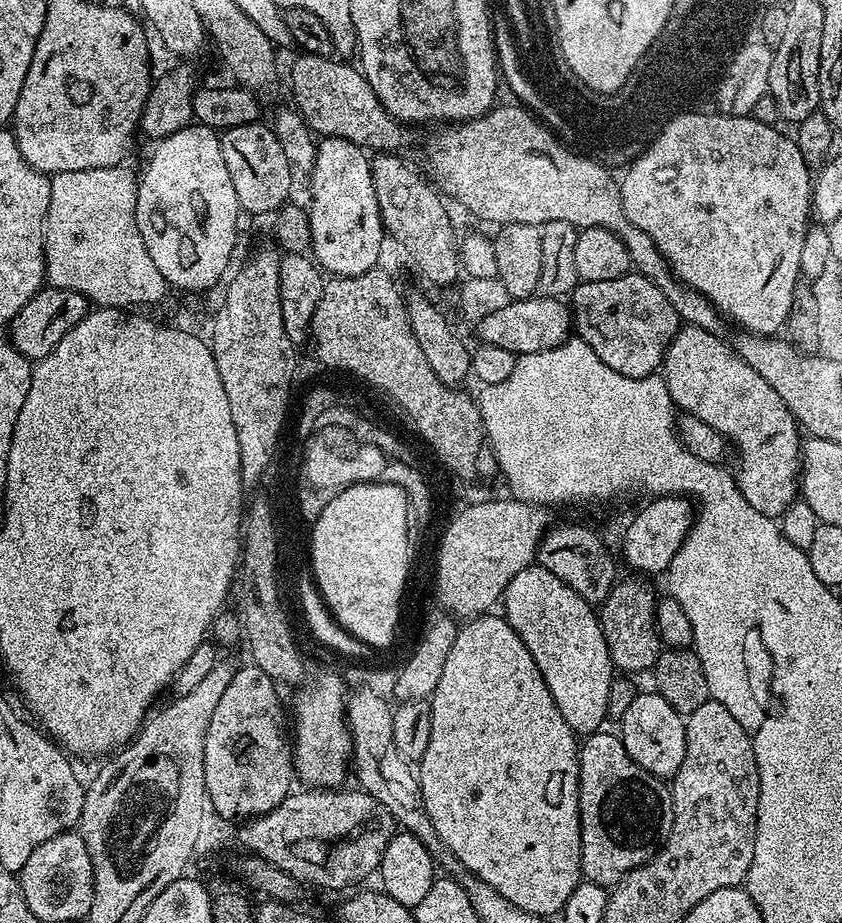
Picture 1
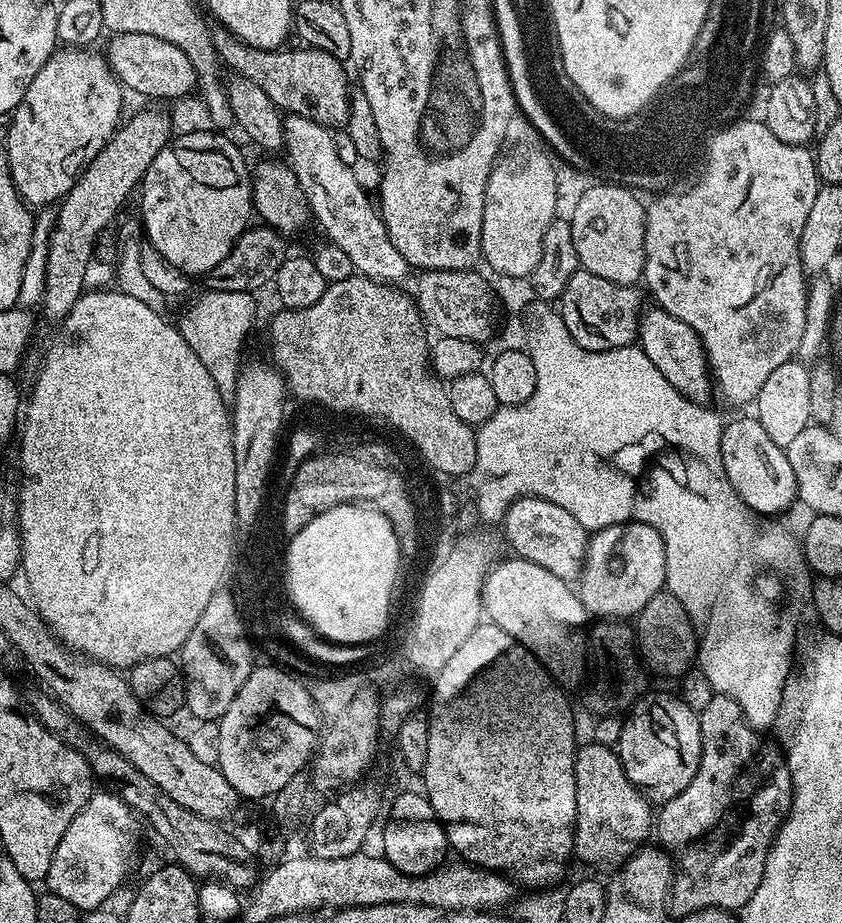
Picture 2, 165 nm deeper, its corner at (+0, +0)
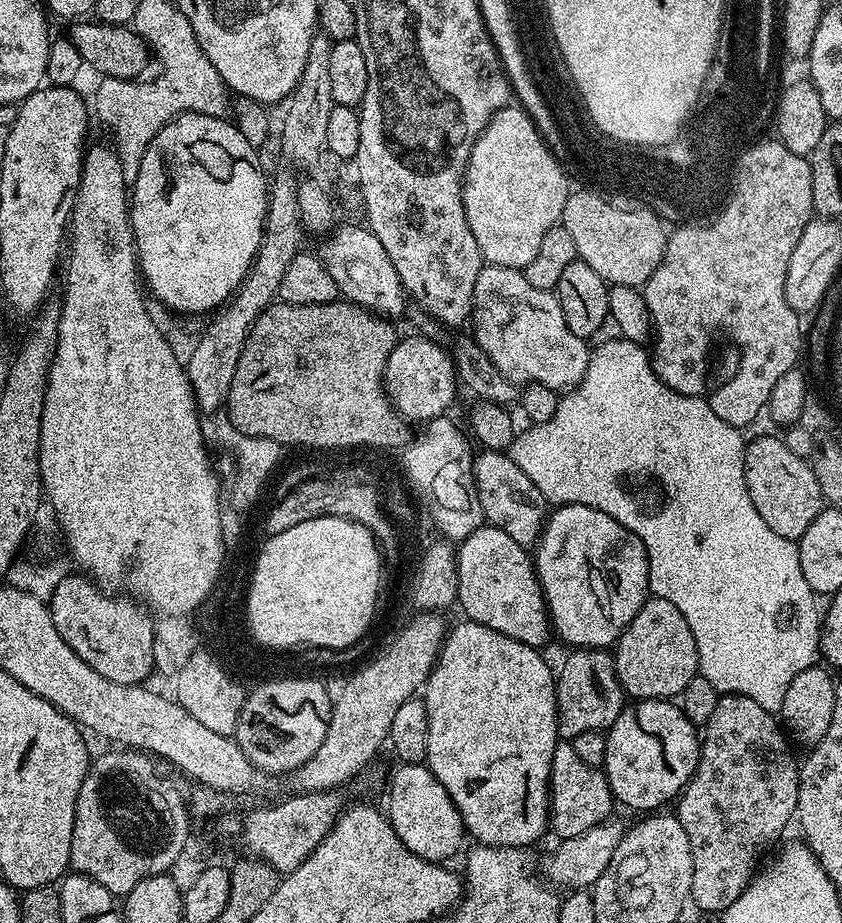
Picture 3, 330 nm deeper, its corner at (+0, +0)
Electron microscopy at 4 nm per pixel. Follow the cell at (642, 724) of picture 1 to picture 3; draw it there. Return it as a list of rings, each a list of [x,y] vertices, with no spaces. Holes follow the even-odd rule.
[[[637,700],[629,703],[618,714],[606,732],[606,758],[602,769],[613,797],[628,808],[637,808],[640,814],[660,810],[667,800],[675,801],[684,791],[700,761],[700,742],[697,725],[691,724],[679,703],[672,700]]]

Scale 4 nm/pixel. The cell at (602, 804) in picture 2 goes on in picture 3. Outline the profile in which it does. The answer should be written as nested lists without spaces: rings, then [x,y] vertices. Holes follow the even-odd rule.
[[[557,742],[554,746],[554,762],[550,762],[548,795],[548,822],[551,831],[556,831],[560,840],[569,840],[578,834],[586,834],[586,830],[598,826],[613,815],[614,797],[608,779],[604,777],[601,769],[586,766],[586,762],[578,758],[570,742]]]

